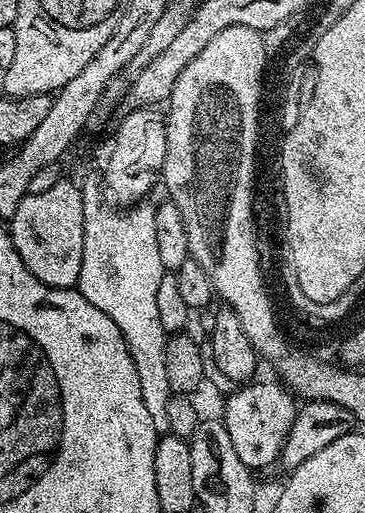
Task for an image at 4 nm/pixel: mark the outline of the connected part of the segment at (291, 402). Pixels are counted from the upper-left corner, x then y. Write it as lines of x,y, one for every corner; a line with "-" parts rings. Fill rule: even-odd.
246,382
231,391
225,397
226,409
220,413
222,425
228,430
228,438
232,438
232,446
240,462
252,470
266,468
281,457
282,447
299,409
296,397
289,388
278,382
258,383

